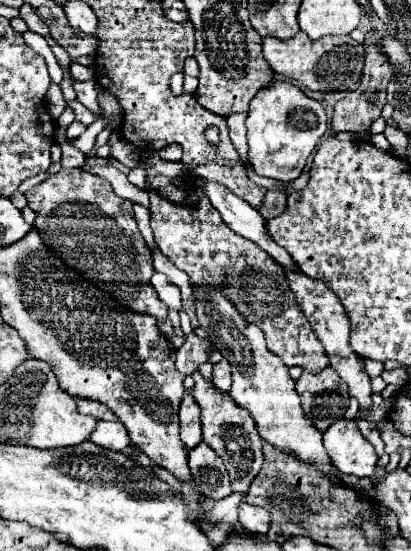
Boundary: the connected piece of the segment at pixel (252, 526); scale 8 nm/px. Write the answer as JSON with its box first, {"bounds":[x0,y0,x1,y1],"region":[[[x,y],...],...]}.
{"bounds":[239,502,271,534],"region":[[[247,502],[239,504],[239,522],[251,534],[267,534],[271,522],[269,518],[269,512],[259,506],[251,506]]]}

